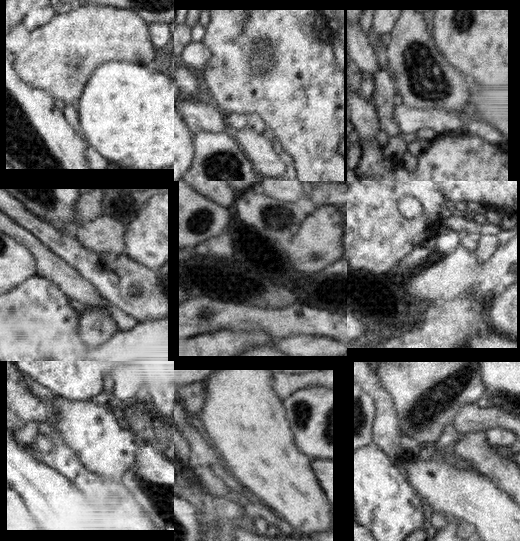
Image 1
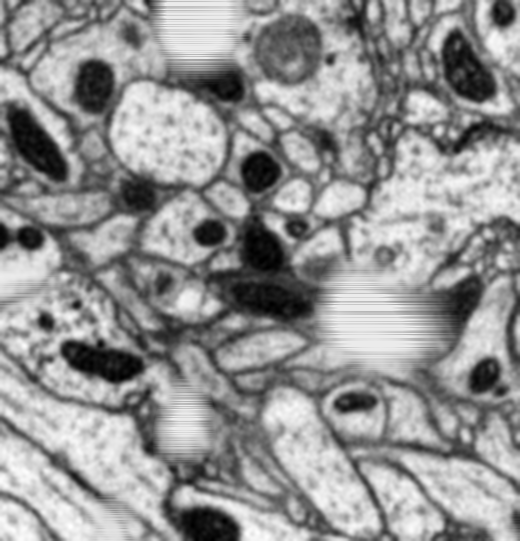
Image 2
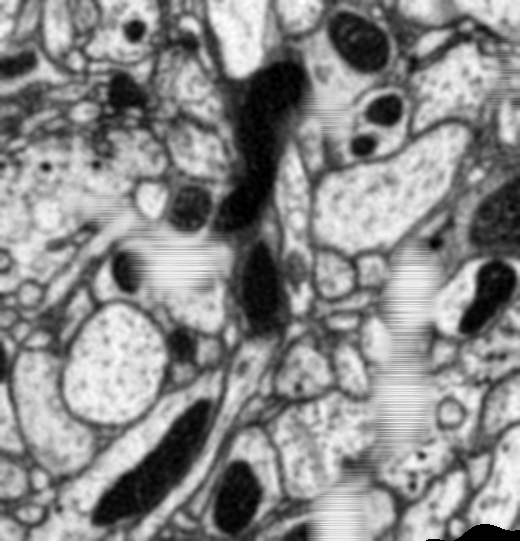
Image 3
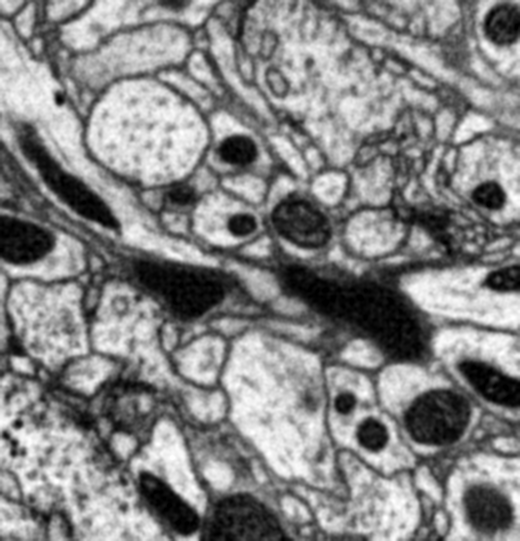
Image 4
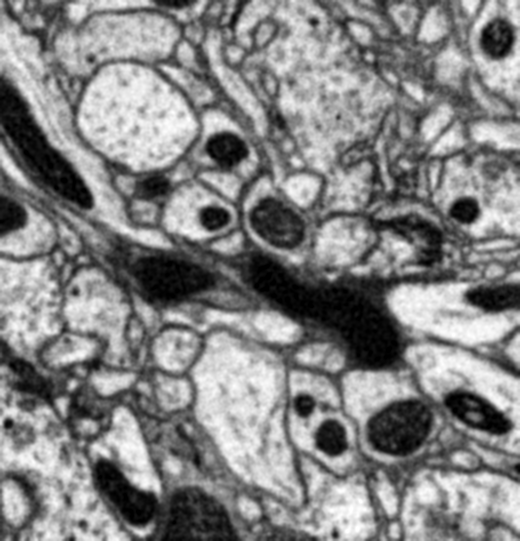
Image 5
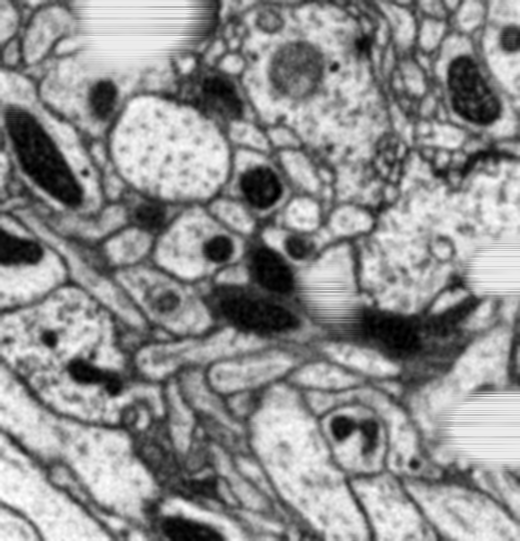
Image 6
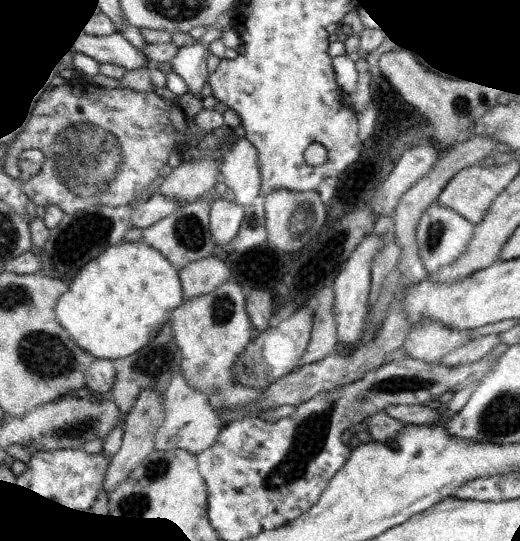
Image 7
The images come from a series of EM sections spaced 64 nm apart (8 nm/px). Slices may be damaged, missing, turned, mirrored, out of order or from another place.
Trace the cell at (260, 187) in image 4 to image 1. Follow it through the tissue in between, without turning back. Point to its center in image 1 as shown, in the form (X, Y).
(209, 184)

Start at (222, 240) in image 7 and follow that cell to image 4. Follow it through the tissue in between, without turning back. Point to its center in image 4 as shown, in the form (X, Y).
(329, 188)

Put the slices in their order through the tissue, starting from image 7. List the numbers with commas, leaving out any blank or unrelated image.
7, 2, 6, 1, 3, 5, 4

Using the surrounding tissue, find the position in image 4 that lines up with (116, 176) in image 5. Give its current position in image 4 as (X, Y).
(135, 192)

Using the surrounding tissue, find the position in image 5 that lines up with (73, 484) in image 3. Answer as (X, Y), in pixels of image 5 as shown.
(33, 52)

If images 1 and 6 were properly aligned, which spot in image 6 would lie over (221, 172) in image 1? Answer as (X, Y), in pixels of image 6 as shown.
(255, 186)

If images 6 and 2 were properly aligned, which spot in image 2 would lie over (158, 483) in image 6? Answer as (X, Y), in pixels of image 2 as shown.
(161, 467)

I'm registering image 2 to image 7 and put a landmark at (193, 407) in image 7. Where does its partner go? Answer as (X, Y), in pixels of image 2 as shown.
(102, 246)

